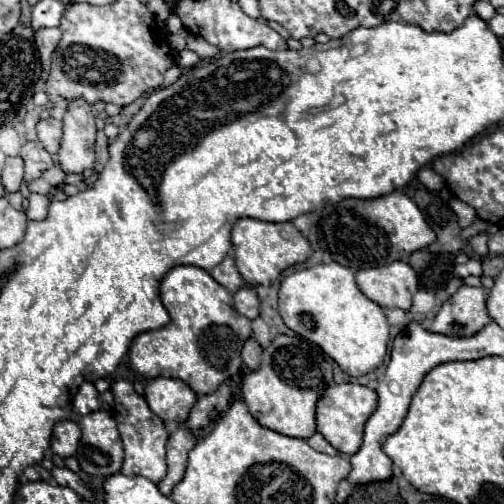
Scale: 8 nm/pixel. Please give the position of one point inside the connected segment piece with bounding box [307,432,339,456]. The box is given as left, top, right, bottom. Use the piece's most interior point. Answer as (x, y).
(316, 441)

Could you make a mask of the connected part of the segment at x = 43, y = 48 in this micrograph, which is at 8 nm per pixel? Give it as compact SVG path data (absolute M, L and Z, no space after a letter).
M41 28L39 32L35 32L35 44L37 44L37 50L41 54L43 68L49 68L51 54L57 48L59 40L61 40L61 30L59 28Z

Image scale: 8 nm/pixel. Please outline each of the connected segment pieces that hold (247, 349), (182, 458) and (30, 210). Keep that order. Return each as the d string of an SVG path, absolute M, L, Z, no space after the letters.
M249 338L249 340L245 342L245 346L243 346L241 358L243 358L243 362L245 362L251 370L257 370L259 364L261 364L261 352L263 352L263 348L259 346L259 342L255 342L253 338Z
M179 426L171 436L169 436L169 442L167 442L167 476L159 482L159 490L169 496L171 490L183 480L185 476L185 468L187 468L187 454L189 450L196 444L195 436Z
M31 194L27 200L27 218L29 220L43 220L47 216L47 206L51 202L51 194L49 196L41 196L41 194Z

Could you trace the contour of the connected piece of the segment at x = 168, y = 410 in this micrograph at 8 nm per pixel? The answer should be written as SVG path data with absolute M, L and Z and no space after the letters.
M157 376L147 384L145 400L161 420L185 422L189 410L197 400L197 394L191 392L191 388L183 384L183 380Z

